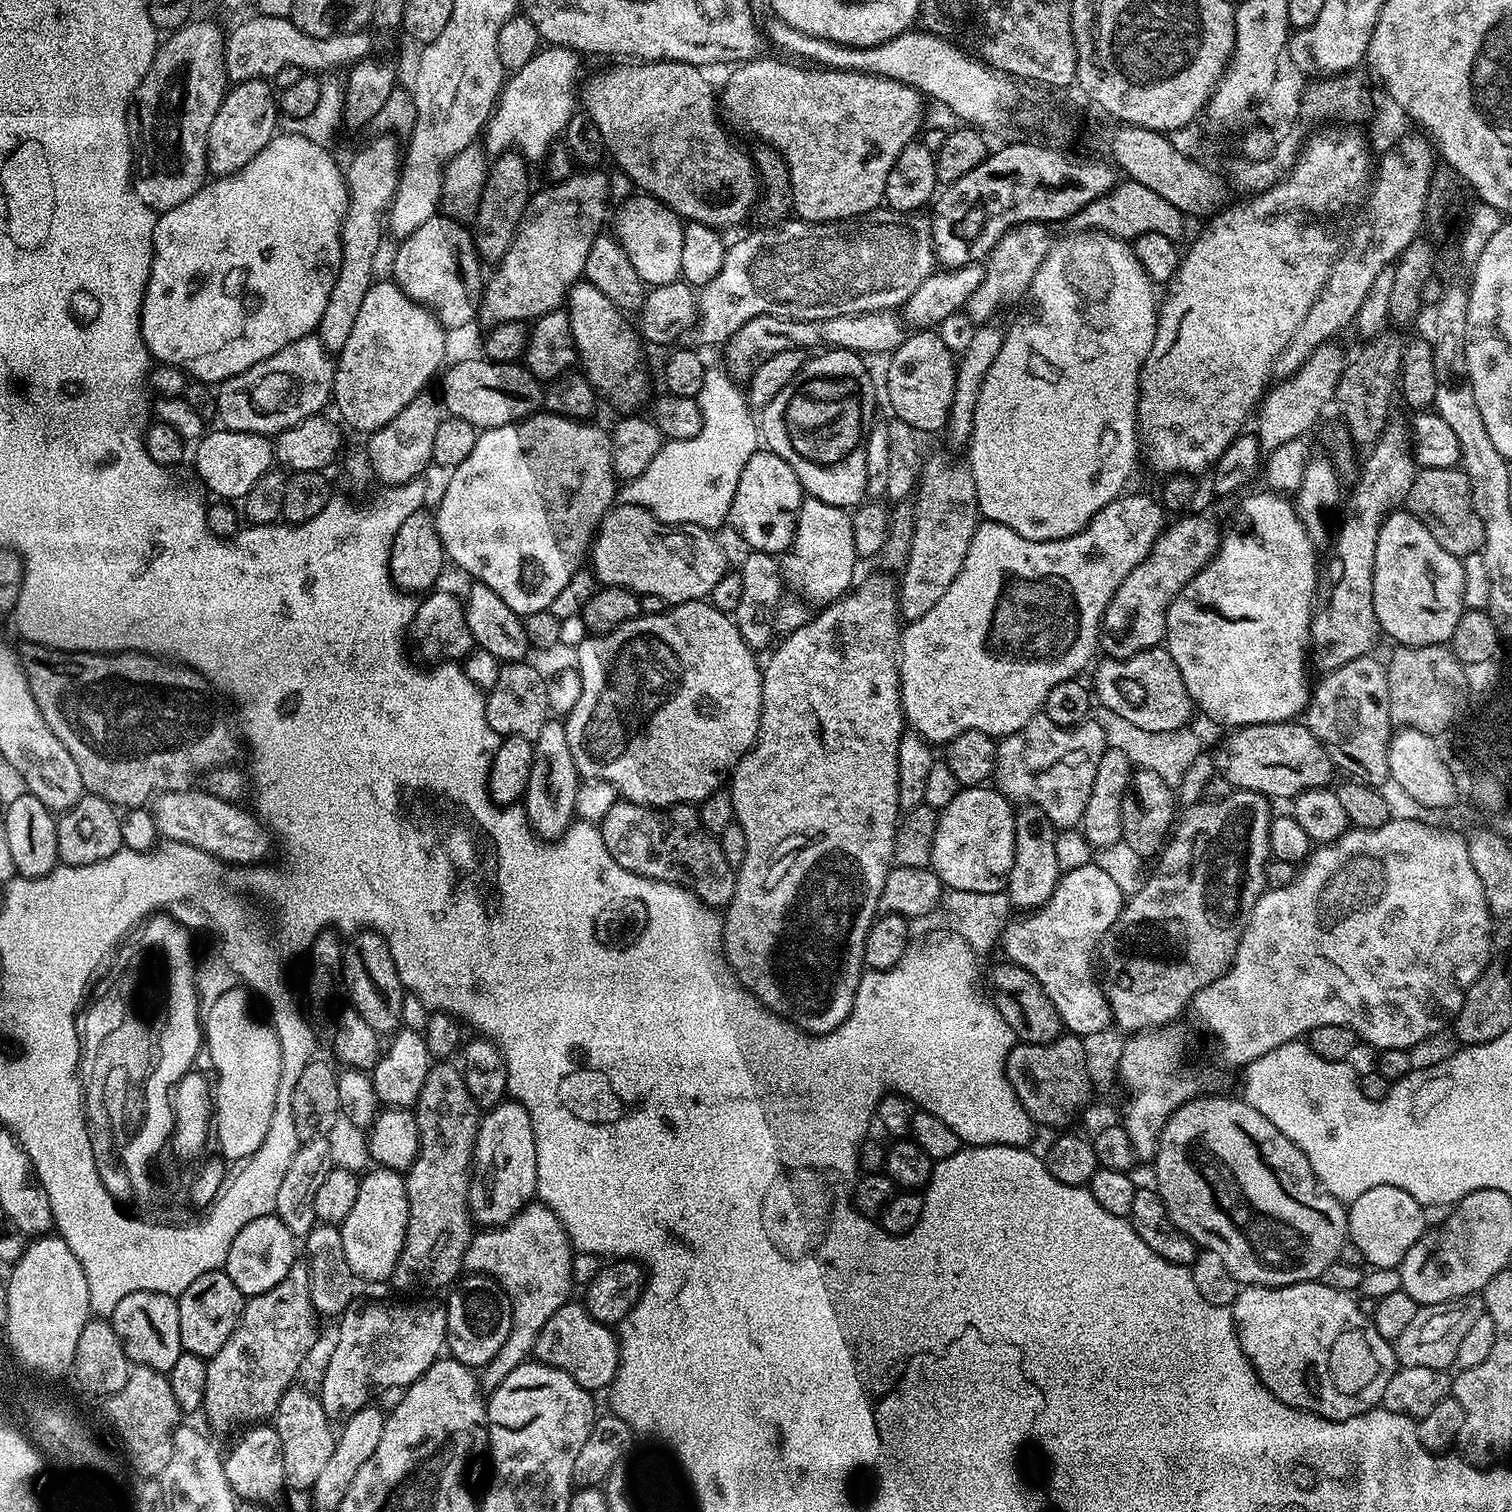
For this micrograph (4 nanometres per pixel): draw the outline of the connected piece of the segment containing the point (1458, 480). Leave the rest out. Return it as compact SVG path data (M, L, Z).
M1420 468L1414 486L1410 486L1406 508L1434 534L1442 550L1463 558L1483 549L1482 518L1478 518L1478 510L1474 510L1472 487L1463 468Z

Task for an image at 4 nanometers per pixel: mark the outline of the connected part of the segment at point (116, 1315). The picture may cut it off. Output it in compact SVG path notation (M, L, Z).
M166 1292L126 1294L126 1298L122 1298L118 1306L114 1306L110 1323L133 1365L168 1374L184 1352L182 1326L178 1320L178 1300L175 1295Z

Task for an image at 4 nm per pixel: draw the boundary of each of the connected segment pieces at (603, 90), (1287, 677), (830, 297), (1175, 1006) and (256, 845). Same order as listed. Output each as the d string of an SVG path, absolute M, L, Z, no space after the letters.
M654 60L651 62L624 62L621 68L616 68L613 72L608 72L605 76L592 76L583 81L582 84L582 108L588 113L590 118L594 118L594 126L602 133L604 147L607 155L612 156L612 160L619 171L624 172L631 178L632 183L641 193L652 196L660 200L670 210L674 211L685 221L693 220L702 222L706 226L717 230L732 228L735 224L740 224L748 215L753 215L754 209L758 204L758 197L761 195L760 177L756 171L756 165L752 163L752 157L738 141L732 140L733 133L726 127L722 119L721 109L718 107L718 96L714 91L712 93L712 84L703 76L701 69L695 64L678 62L677 60Z
M1263 490L1253 496L1245 495L1232 525L1227 525L1220 541L1220 549L1211 560L1191 580L1186 587L1174 598L1174 602L1168 608L1168 621L1166 622L1166 647L1170 658L1174 658L1174 666L1182 674L1182 682L1190 694L1193 705L1200 708L1216 724L1225 724L1228 730L1249 728L1252 724L1282 724L1297 719L1307 709L1310 699L1310 683L1308 684L1308 664L1310 668L1310 622L1312 621L1312 601L1316 594L1316 581L1318 579L1318 560L1316 564L1317 545L1312 543L1302 522L1296 513L1295 503L1287 495Z
M881 206L874 212L867 212L864 216L857 216L855 220L831 220L829 224L809 224L799 218L789 218L775 226L765 227L764 233L752 232L749 236L744 236L741 240L736 240L727 245L724 250L724 261L718 274L710 278L704 287L699 289L698 299L696 301L696 322L691 329L690 336L700 344L717 344L723 346L727 344L728 339L735 334L750 318L759 316L781 316L787 320L829 320L839 316L855 316L857 312L882 312L885 310L899 309L930 278L933 272L937 271L936 251L932 245L932 225L927 215L909 214L907 212L895 212L894 209L887 206Z
M1232 790L1228 796L1220 799L1209 799L1207 802L1197 802L1187 809L1188 812L1179 817L1170 839L1165 843L1159 853L1158 861L1160 865L1156 868L1156 873L1152 877L1145 879L1141 883L1140 889L1130 896L1125 903L1120 917L1114 922L1114 926L1104 935L1104 939L1098 949L1099 963L1104 963L1104 976L1102 972L1102 987L1104 997L1108 1000L1108 1005L1112 1011L1113 1025L1121 1028L1124 1034L1135 1034L1137 1032L1147 1032L1150 1028L1163 1028L1171 1025L1179 1018L1183 1012L1191 1005L1192 999L1200 993L1206 986L1213 984L1229 966L1232 959L1236 957L1236 951L1240 945L1240 939L1245 930L1248 929L1248 919L1258 902L1262 891L1261 885L1256 885L1256 859L1260 856L1260 848L1267 849L1270 842L1271 824L1274 811L1270 805L1269 797L1260 792L1245 792L1243 790Z
M209 790L165 792L154 801L156 831L165 841L188 843L234 866L259 865L272 848L274 836L251 811Z

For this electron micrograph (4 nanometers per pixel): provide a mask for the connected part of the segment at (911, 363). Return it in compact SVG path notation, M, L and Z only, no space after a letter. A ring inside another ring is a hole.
M916 330L905 335L904 341L887 357L888 373L884 384L888 387L891 415L906 422L917 433L943 433L948 426L950 402L954 402L957 357L952 356L948 344L932 330Z

